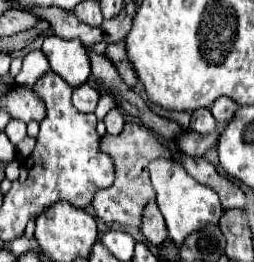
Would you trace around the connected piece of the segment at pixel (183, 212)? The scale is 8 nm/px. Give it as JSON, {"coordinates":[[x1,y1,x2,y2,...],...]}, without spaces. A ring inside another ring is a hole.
{"coordinates":[[157,158,149,164,149,174,151,174,153,188,157,190,157,204,165,218,169,238,175,244,181,244,181,240,185,240,187,234,191,234,193,230,199,230,205,224,219,224,223,208,217,198,217,192,213,192,209,186,205,186,205,184,197,182,193,176,189,176,181,164,173,162,173,160]]}

